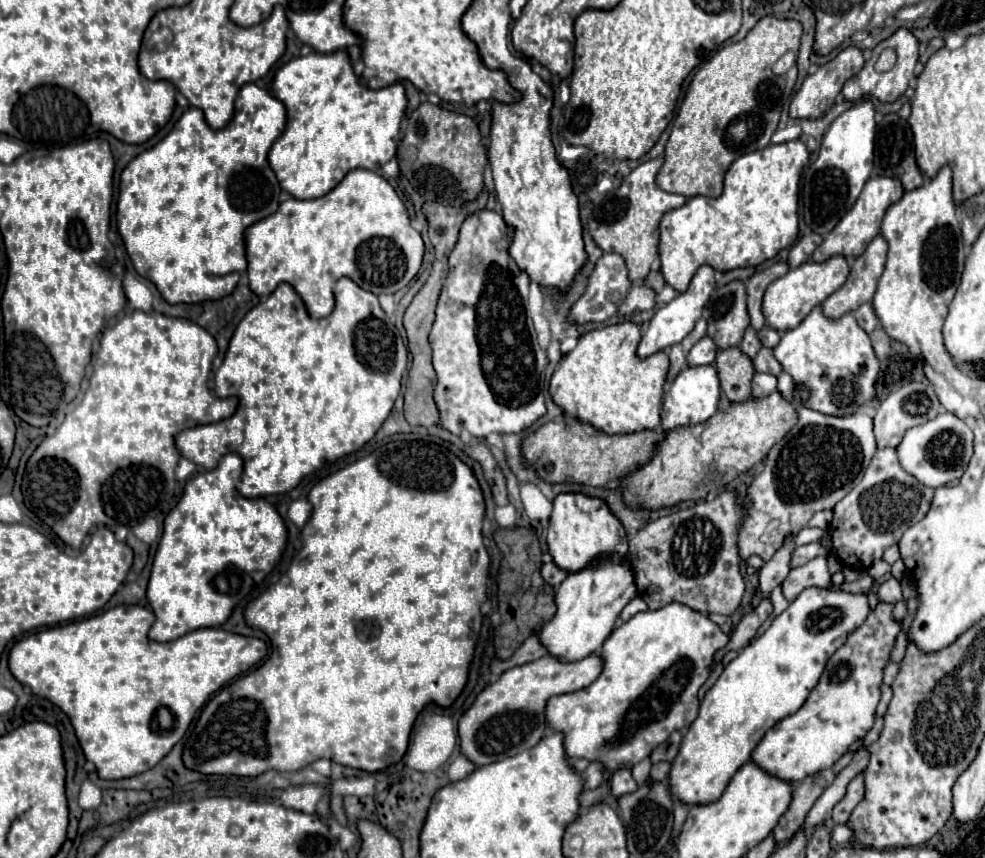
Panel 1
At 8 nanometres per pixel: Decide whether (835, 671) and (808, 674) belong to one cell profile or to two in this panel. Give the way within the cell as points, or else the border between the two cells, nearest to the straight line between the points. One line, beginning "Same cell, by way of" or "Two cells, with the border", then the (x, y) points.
Two cells, with the border (780, 721), (786, 716), (791, 716), (804, 705), (810, 692), (820, 681), (828, 660), (830, 660), (840, 646), (846, 643), (848, 636), (863, 624)

